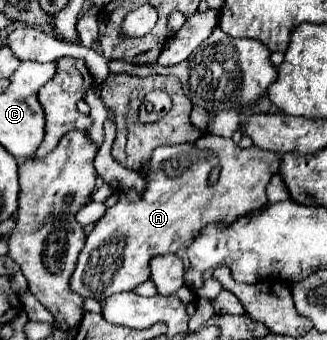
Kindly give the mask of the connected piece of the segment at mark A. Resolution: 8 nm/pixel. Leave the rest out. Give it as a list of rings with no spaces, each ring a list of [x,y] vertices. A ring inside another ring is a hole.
[[[203,134],[195,142],[177,144],[177,146],[161,146],[151,154],[151,160],[143,168],[145,176],[145,192],[137,192],[133,188],[117,190],[119,202],[111,206],[103,218],[97,220],[95,230],[87,236],[85,248],[79,254],[79,262],[71,276],[71,290],[83,298],[105,300],[111,294],[133,290],[137,284],[149,280],[149,260],[157,254],[175,254],[181,244],[189,244],[189,240],[197,234],[197,230],[205,228],[211,222],[233,222],[235,216],[257,210],[267,204],[265,186],[271,176],[279,172],[281,156],[269,150],[261,150],[257,146],[241,148],[229,138]],[[213,168],[219,168],[219,180],[209,184],[209,174]]]

